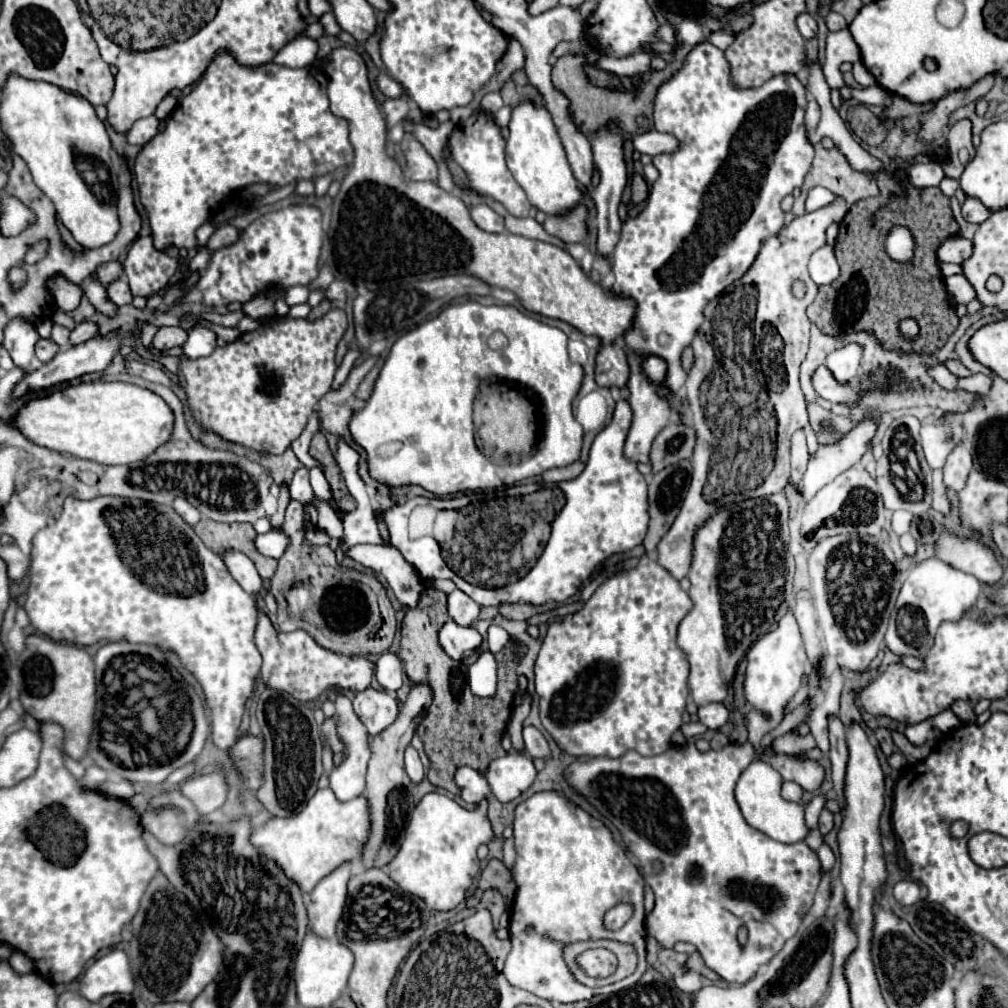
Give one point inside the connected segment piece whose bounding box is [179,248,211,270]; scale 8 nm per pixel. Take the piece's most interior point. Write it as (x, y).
(198, 261)

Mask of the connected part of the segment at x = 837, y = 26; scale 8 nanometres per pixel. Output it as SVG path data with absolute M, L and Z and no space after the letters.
M829 12L825 20L827 20L827 28L829 28L831 32L835 32L835 30L843 30L843 28L847 28L847 22L845 22L845 18L843 18L841 14L837 14L837 12Z

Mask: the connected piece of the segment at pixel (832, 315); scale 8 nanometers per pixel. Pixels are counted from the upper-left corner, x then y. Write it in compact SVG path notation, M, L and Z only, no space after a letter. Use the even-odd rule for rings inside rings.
M879 174L877 184L881 196L859 200L841 222L835 244L841 276L831 284L819 286L819 294L807 308L807 316L825 334L869 330L881 338L887 348L933 354L959 324L955 302L945 288L943 274L937 264L939 244L949 236L959 234L959 226L951 214L949 198L939 188L917 190L905 178L887 178L887 174ZM897 224L909 226L915 234L917 250L909 264L899 264L885 252L885 236ZM905 318L913 318L919 324L919 336L913 342L905 340L899 330L899 322Z

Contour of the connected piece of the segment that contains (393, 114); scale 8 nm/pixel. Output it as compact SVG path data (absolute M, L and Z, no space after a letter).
M399 98L399 100L383 100L381 108L385 112L385 122L387 122L387 130L395 124L399 124L407 112L409 112L409 102L407 98Z

